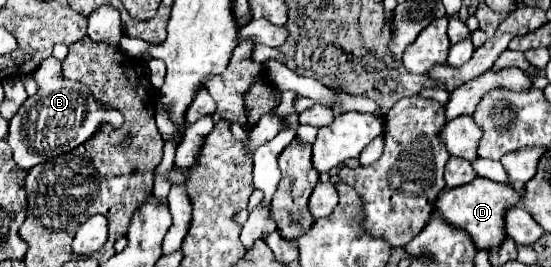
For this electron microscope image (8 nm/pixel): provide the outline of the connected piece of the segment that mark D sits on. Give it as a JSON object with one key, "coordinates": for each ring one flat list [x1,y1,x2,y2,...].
{"coordinates":[[476,178,472,184,454,188,454,190,444,190,440,194,440,200,436,202,436,214,434,216,444,216,448,218,450,224,464,228,474,240,480,250,492,250,498,248,504,238,506,238,506,224,504,216,510,208,516,208,522,196,510,186,510,184,500,184,492,182,488,178]]}

